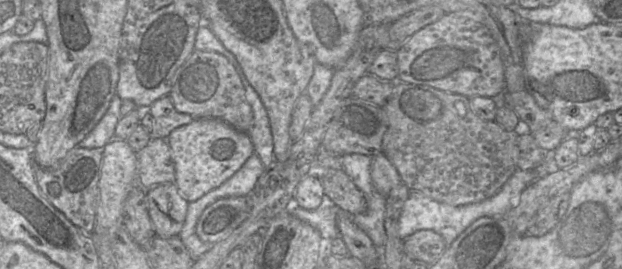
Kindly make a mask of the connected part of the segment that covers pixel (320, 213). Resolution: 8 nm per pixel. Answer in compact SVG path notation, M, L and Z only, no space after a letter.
M327 200L316 210L306 210L292 205L286 210L319 231L323 240L332 240L338 237L337 212L340 210L331 200Z

